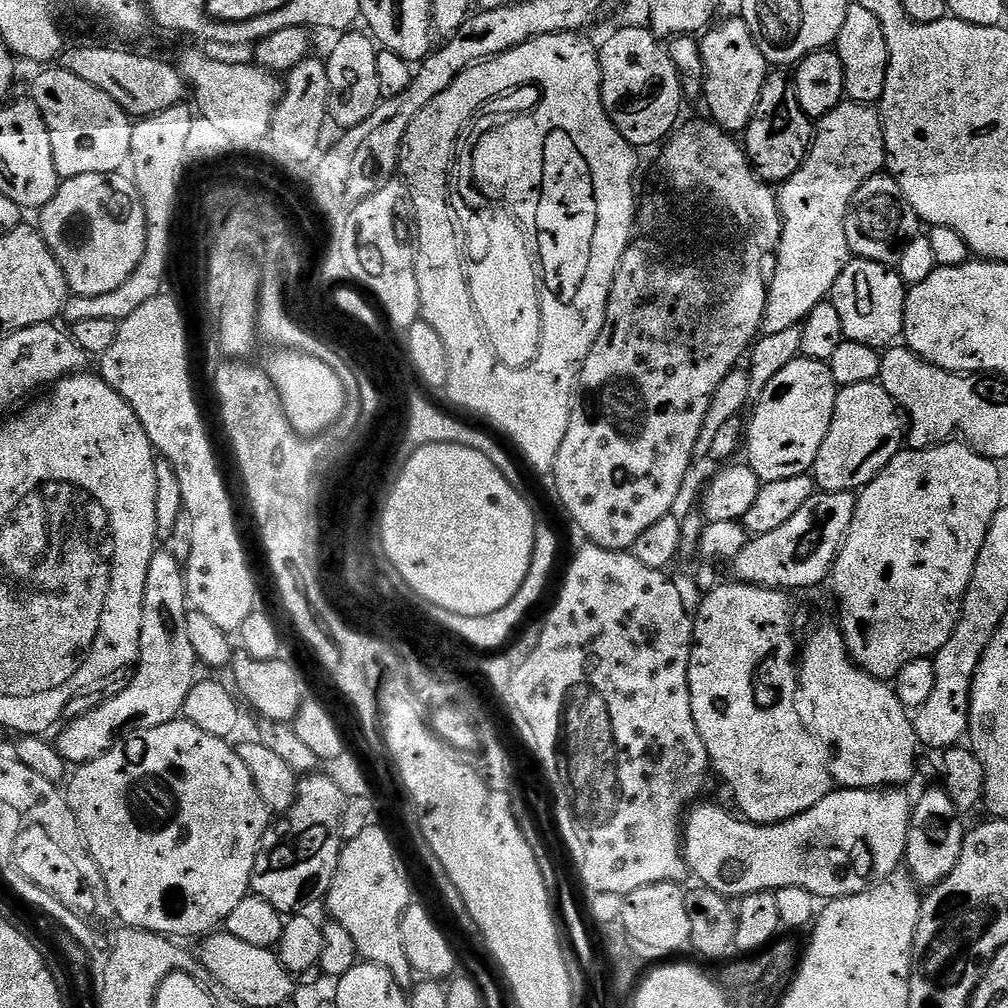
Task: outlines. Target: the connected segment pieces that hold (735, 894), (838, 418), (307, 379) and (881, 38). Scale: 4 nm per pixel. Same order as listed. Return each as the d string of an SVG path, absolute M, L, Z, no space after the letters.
M899 787L895 788L840 788L839 790L829 791L826 798L822 798L822 802L818 802L818 806L814 806L810 810L806 810L802 814L798 814L789 820L783 820L781 824L754 824L752 821L746 821L733 816L724 808L719 808L716 804L704 804L693 807L687 815L684 831L682 834L682 847L684 849L685 864L691 875L696 876L701 885L714 889L715 892L722 893L729 898L739 898L750 893L756 892L776 892L777 889L784 887L801 887L821 901L840 900L843 896L853 896L854 894L862 894L868 888L873 888L876 884L882 883L897 871L896 867L901 867L904 851L906 850L906 838L908 837L908 823L912 817L913 801L908 800L908 796Z
M862 382L858 386L840 388L834 402L834 418L830 430L826 430L826 442L822 442L822 450L818 450L814 469L817 489L855 493L865 488L896 457L905 440L898 405L883 384Z
M280 350L276 354L266 364L266 371L280 395L285 418L289 420L296 435L311 438L328 431L343 410L343 388L338 376L324 362L299 350Z
M855 2L849 3L846 22L842 22L842 30L838 34L834 51L842 62L844 71L844 94L851 103L875 105L884 96L886 86L886 70L888 69L888 47L886 34L882 34L882 26L878 18Z

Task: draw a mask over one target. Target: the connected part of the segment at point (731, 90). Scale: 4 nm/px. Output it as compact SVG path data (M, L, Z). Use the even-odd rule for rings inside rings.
M743 18L713 23L699 37L704 63L704 90L702 100L708 103L713 121L726 132L740 134L747 129L750 118L758 106L762 86L770 71L767 58L758 50Z

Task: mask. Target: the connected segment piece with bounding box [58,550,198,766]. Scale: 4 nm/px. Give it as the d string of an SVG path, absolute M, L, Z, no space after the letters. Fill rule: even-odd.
M158 550L150 558L150 570L146 570L146 590L142 598L140 659L131 673L131 675L133 674L132 681L129 684L125 683L120 691L111 696L105 704L100 704L97 708L91 708L84 716L78 716L74 720L67 721L59 729L59 732L61 732L58 747L69 765L87 764L89 760L106 754L113 744L129 730L162 726L166 722L177 719L183 713L186 694L190 694L192 685L198 679L198 673L196 673L198 661L194 654L194 646L190 646L190 634L186 634L190 605L188 602L188 587L184 577L185 571L185 565L180 564L167 550Z

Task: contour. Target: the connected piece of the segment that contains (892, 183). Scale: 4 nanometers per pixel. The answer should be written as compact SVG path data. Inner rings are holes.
M887 171L871 176L854 194L846 214L846 242L853 257L887 266L899 261L902 250L915 236L921 235L922 221L900 195L898 182Z

